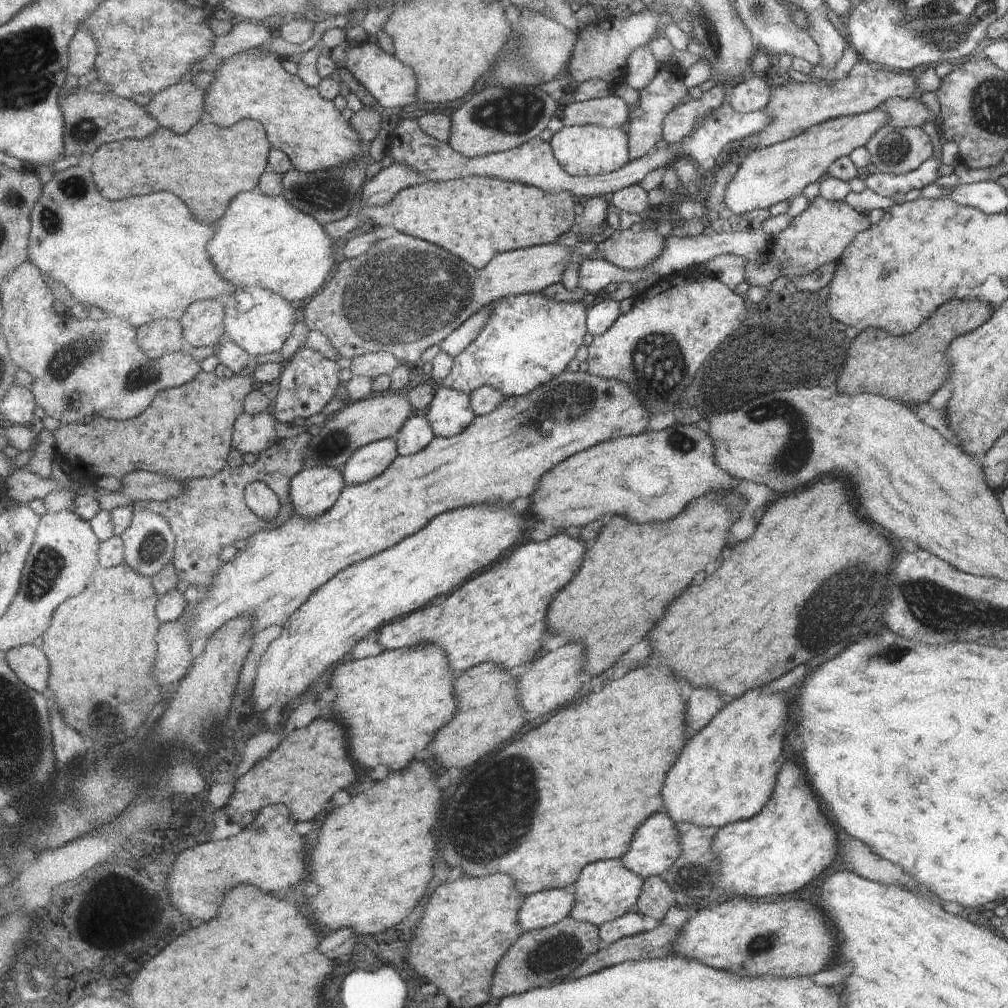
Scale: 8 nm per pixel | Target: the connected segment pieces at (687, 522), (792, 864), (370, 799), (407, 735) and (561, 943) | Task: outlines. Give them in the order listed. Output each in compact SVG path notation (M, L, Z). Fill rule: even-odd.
M725 492L725 496L705 493L693 500L693 506L679 514L669 522L653 522L653 524L637 524L623 516L615 516L611 524L607 524L595 542L593 548L587 550L585 562L581 570L575 574L573 582L565 586L549 604L549 628L559 634L573 634L569 640L585 644L586 679L603 674L611 668L623 654L627 654L635 644L647 638L653 630L655 622L663 618L667 602L677 598L691 582L697 572L701 572L707 564L717 558L717 552L725 544L727 528L739 518L739 496Z
M783 762L781 768L778 768L771 796L765 802L765 806L761 808L761 812L757 812L756 816L747 820L731 822L731 824L717 829L712 848L713 854L719 860L721 874L717 878L715 888L723 890L723 894L727 894L730 898L752 900L791 894L811 882L813 878L821 878L821 874L824 875L825 870L828 872L835 867L836 862L833 860L837 858L838 845L836 837L833 821L811 786L807 786L801 780L799 770L791 762Z
M415 762L415 768L419 766L423 770L423 774L419 774L417 770L407 770L407 774L401 776L389 776L385 782L377 782L373 788L369 788L367 792L361 792L357 796L353 796L353 800L343 806L337 808L335 812L329 814L329 818L323 824L323 830L317 837L317 846L313 848L311 854L311 878L313 882L319 886L319 894L309 898L313 902L313 906L317 910L311 910L311 920L315 920L319 926L323 926L325 930L339 930L339 928L351 928L355 930L355 934L377 934L377 932L385 932L387 928L397 926L399 922L403 922L413 908L419 904L419 900L425 896L425 890L433 878L433 858L435 858L435 848L437 848L437 838L433 836L433 828L439 824L439 814L441 814L441 790L435 786L435 780L431 780L431 772L427 768L427 764Z
M413 646L407 650L387 650L381 656L365 658L357 662L347 662L337 666L329 686L335 690L337 702L335 712L343 718L347 726L347 742L353 758L361 766L373 770L377 766L387 766L391 772L405 770L421 750L429 750L437 732L447 726L457 714L457 698L453 684L457 674L449 668L449 658L445 648L437 646Z
M573 917L555 926L524 931L521 938L515 942L515 946L497 964L491 994L503 1000L508 996L565 981L573 974L573 970L577 970L589 956L595 956L602 946L600 927L591 922L581 922Z

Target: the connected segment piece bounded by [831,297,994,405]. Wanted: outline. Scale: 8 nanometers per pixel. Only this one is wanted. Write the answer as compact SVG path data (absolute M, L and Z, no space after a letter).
M952 297L942 308L934 310L923 324L907 334L893 336L889 332L881 332L879 340L873 342L869 334L861 331L850 341L843 368L837 374L831 390L845 395L869 393L904 404L927 402L931 394L949 378L949 362L945 358L949 343L956 336L961 336L989 320L993 311L991 306L978 298L959 300Z

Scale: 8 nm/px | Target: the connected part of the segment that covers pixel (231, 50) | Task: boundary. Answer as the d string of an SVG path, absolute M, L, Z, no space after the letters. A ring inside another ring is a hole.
M248 21L234 27L229 34L217 36L213 44L213 54L221 60L232 57L238 52L249 48L258 48L267 44L273 37L273 32L258 21Z

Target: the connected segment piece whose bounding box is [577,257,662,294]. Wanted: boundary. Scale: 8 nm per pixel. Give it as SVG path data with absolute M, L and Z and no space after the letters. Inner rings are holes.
M587 257L578 268L578 286L589 294L605 293L605 288L615 282L648 282L650 286L660 280L657 272L651 268L628 271L611 264L608 260Z

